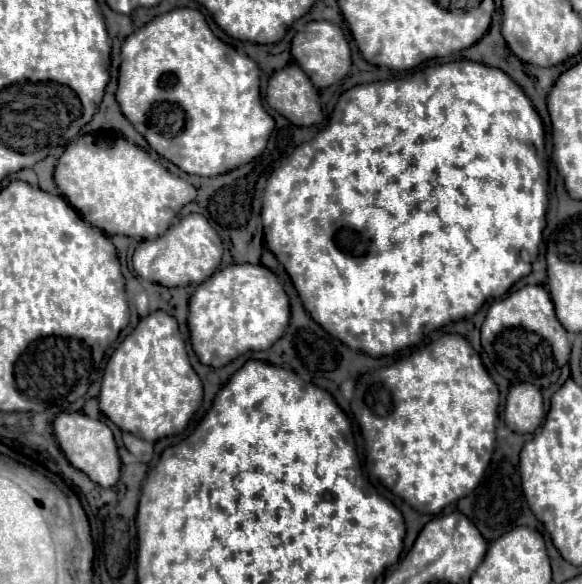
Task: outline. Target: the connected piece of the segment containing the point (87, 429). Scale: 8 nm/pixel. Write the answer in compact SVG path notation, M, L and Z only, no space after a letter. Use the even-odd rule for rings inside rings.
M74 412L74 414L58 414L54 418L54 436L62 448L62 452L66 454L68 462L82 470L92 482L100 484L102 488L110 488L118 482L120 478L120 456L118 456L118 448L112 436L112 430L100 422L100 420L92 420L88 418L84 412Z

